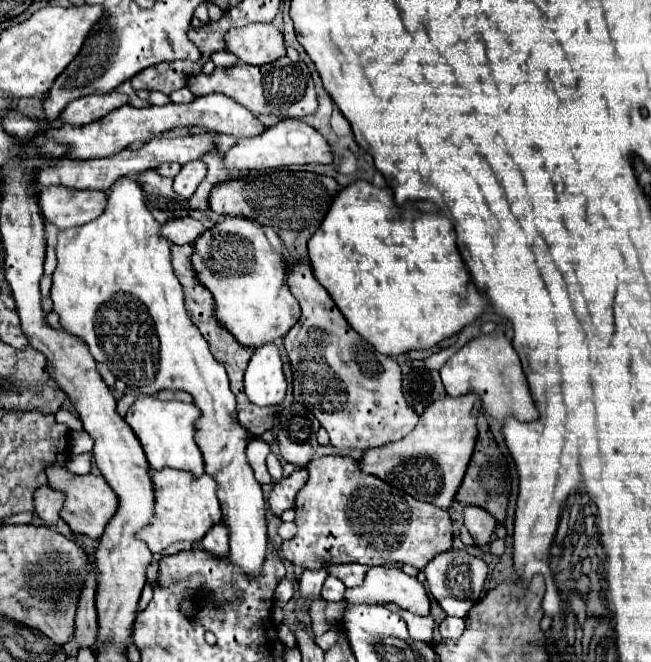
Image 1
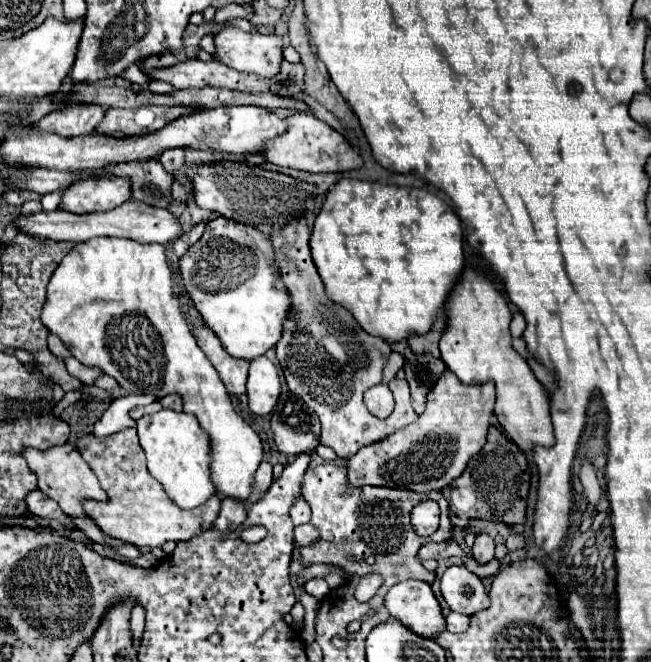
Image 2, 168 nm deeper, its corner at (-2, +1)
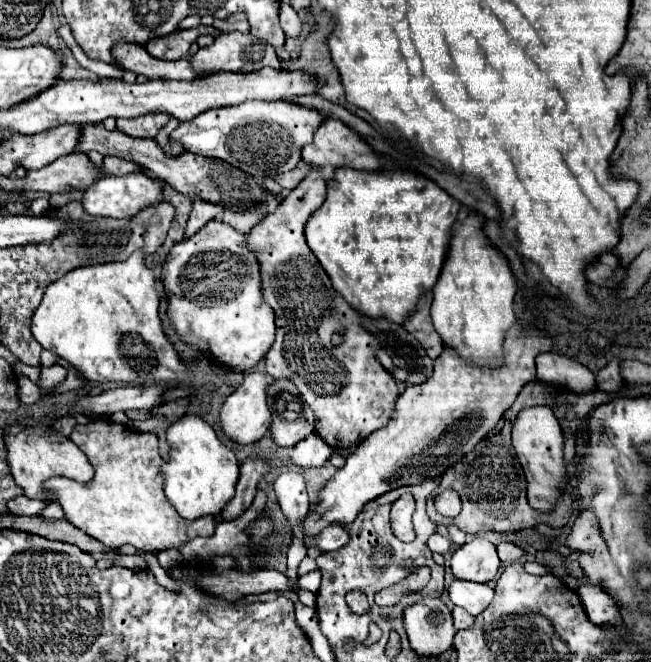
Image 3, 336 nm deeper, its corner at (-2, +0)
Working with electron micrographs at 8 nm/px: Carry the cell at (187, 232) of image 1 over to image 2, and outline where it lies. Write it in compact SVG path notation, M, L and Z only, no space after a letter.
M127 200L125 204L113 208L111 212L99 212L99 214L71 214L71 212L37 212L31 216L19 216L15 218L15 224L21 232L27 232L29 236L41 236L55 242L81 242L91 240L95 236L119 236L119 238L131 238L143 244L169 244L177 240L183 234L183 224L177 216L173 216L169 210L151 208L147 204L139 204L135 200Z

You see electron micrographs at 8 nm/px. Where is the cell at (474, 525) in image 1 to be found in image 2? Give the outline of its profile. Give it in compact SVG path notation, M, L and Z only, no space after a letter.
M479 532L477 538L475 538L475 544L473 544L473 558L481 564L485 562L491 562L495 558L495 542L493 538L487 534L487 532Z

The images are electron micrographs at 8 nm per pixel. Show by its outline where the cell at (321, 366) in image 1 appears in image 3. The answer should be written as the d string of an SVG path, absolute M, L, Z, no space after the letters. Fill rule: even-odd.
M311 169L307 177L279 203L279 207L263 217L245 237L247 247L255 253L261 269L261 293L263 299L273 307L275 311L275 323L277 323L277 337L271 349L265 355L265 371L273 377L285 377L291 379L299 393L303 395L305 403L315 413L315 431L327 445L333 449L349 449L357 447L367 435L371 435L375 429L383 427L389 421L389 415L395 409L395 399L399 397L399 387L389 371L383 369L383 365L375 357L375 349L379 347L377 339L367 333L361 327L359 315L353 311L353 307L331 287L331 281L323 267L319 265L317 257L311 253L307 241L305 241L305 223L311 217L311 213L321 207L325 201L325 179L321 169ZM341 333L343 345L333 347L331 335Z

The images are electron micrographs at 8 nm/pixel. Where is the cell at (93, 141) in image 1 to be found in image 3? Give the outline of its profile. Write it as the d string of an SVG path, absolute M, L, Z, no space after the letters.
M149 113L133 119L117 119L117 129L129 137L155 137L163 125L167 125L167 113Z

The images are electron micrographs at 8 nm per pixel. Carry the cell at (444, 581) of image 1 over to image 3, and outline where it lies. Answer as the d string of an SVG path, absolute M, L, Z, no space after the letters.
M455 579L449 587L449 597L455 605L467 609L473 617L477 617L493 601L493 589L485 583L471 583L471 581Z

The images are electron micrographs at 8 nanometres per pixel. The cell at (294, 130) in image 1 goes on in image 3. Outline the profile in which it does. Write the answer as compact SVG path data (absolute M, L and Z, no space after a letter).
M329 117L319 125L315 131L313 143L303 147L303 161L311 167L351 167L351 169L365 169L365 171L375 171L381 167L381 161L377 153L371 149L371 145L353 129L343 125L343 121Z

